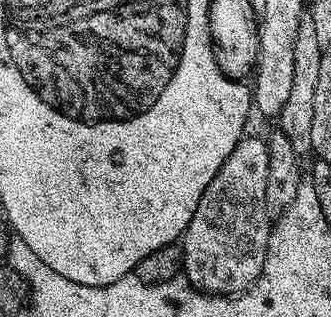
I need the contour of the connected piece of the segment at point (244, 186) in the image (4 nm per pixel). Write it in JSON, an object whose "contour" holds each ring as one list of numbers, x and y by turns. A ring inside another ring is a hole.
{"contour":[[244,135,237,147,233,147,233,155,225,159,221,171,213,175,213,183,205,187,205,195,201,195,201,203,197,203,197,211,193,211,193,219,189,219,189,227,183,232,183,265,191,269,192,282,203,287,227,285,226,292,234,295,240,290,246,291,257,279,257,275,261,275,273,224,272,214,265,207,265,183,268,180,269,151,266,140,262,136]]}

